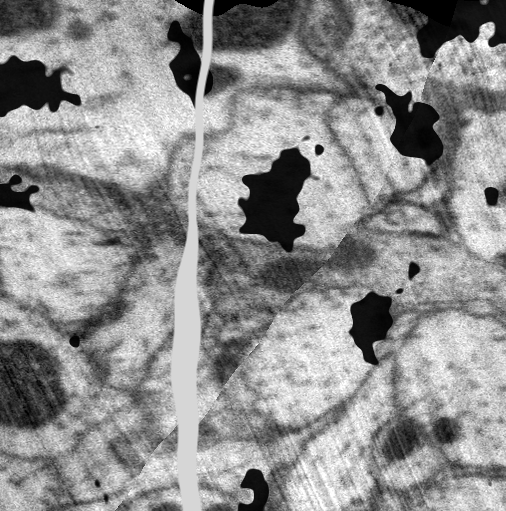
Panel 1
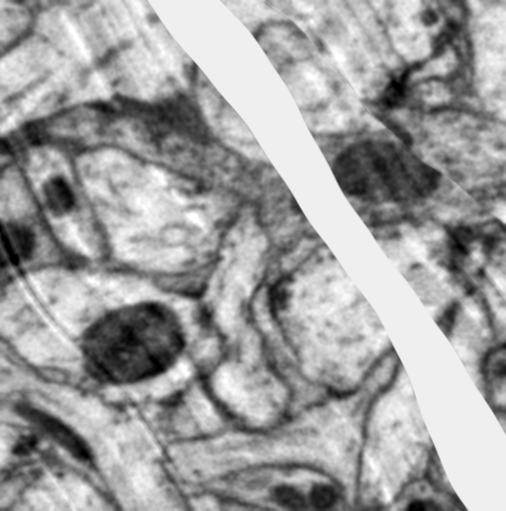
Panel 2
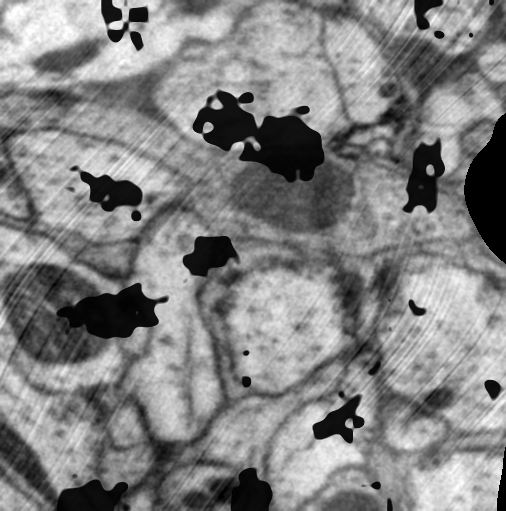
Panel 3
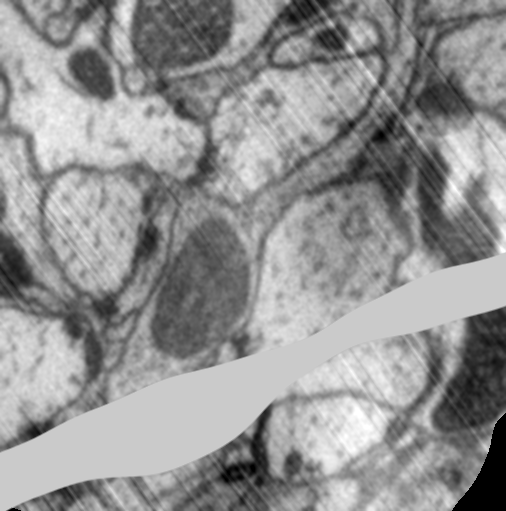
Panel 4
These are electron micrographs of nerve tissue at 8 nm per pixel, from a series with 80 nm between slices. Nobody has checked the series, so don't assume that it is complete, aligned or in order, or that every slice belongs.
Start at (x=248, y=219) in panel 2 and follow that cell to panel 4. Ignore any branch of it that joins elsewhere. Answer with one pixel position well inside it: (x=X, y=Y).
(x=71, y=101)

